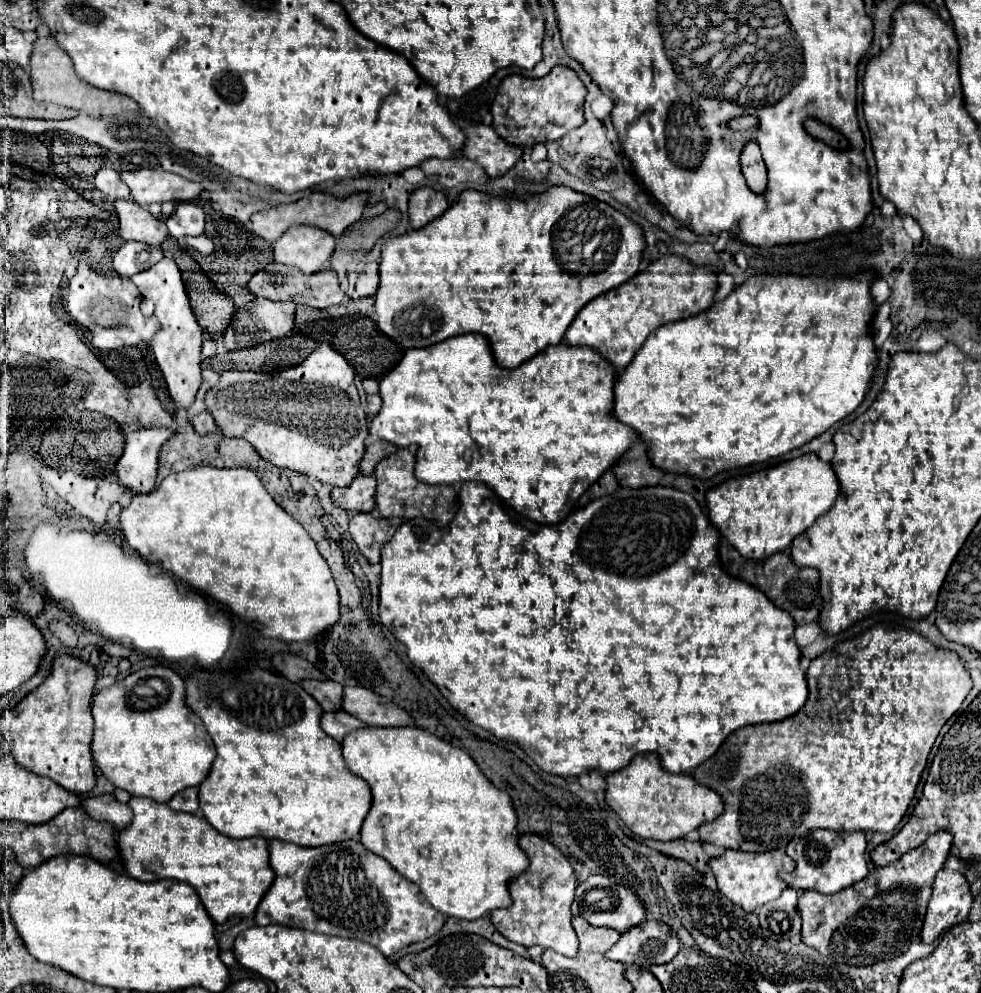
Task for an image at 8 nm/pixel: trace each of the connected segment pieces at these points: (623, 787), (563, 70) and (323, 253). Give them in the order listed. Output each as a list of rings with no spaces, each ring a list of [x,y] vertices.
[[[637,754],[623,770],[605,774],[605,802],[625,826],[639,838],[675,840],[697,830],[699,824],[715,820],[723,812],[717,792],[697,784],[689,774],[671,774],[661,768],[655,754]]]
[[[555,66],[545,78],[523,78],[509,76],[501,82],[499,92],[493,100],[493,128],[499,132],[503,140],[515,146],[533,146],[539,142],[559,140],[569,130],[581,126],[583,118],[583,102],[585,102],[585,86],[579,76],[567,66]]]
[[[291,226],[275,244],[275,262],[295,266],[301,272],[319,272],[335,250],[335,238],[315,226]]]

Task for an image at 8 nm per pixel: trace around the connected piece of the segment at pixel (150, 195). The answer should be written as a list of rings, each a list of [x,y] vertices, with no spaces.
[[[161,168],[121,172],[121,180],[131,188],[131,196],[139,206],[149,206],[153,202],[187,202],[197,198],[203,190],[201,184]]]

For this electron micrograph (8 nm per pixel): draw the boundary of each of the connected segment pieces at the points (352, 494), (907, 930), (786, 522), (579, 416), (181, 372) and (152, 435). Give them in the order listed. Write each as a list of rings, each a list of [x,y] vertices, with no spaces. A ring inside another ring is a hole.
[[[359,474],[347,488],[333,488],[331,500],[347,512],[371,512],[375,508],[375,486],[377,480],[373,476]]]
[[[945,830],[935,832],[919,848],[885,868],[875,868],[867,878],[851,884],[851,888],[843,888],[835,896],[823,896],[815,890],[803,892],[797,906],[803,918],[803,944],[829,960],[851,966],[871,966],[901,956],[919,938],[933,878],[949,858],[951,840],[953,836]]]
[[[805,454],[763,472],[731,478],[707,492],[711,524],[745,558],[763,560],[787,548],[819,516],[827,514],[839,496],[839,484],[829,462]]]
[[[463,334],[463,336],[453,336],[447,338],[439,344],[427,346],[427,348],[415,348],[407,350],[401,362],[379,380],[379,396],[383,400],[383,406],[379,414],[373,418],[369,432],[403,448],[403,446],[419,446],[419,456],[415,464],[415,478],[419,482],[427,484],[457,484],[457,482],[479,482],[487,484],[507,506],[511,506],[519,516],[537,522],[537,524],[557,524],[563,520],[569,512],[573,502],[605,472],[613,466],[613,462],[637,440],[637,432],[631,430],[629,426],[621,424],[611,416],[611,406],[613,406],[613,384],[615,384],[615,370],[611,364],[599,354],[593,352],[593,348],[571,348],[567,344],[557,344],[551,348],[545,348],[539,352],[539,356],[533,356],[525,364],[521,364],[515,370],[505,370],[499,368],[491,356],[491,348],[487,337],[482,334]]]
[[[163,258],[153,268],[139,272],[131,278],[139,292],[145,298],[151,298],[155,302],[155,316],[161,322],[161,332],[151,340],[151,350],[155,354],[155,360],[165,376],[167,390],[175,402],[181,402],[185,408],[189,408],[195,400],[195,394],[201,386],[201,342],[203,342],[203,330],[195,320],[195,314],[189,306],[189,298],[181,280],[181,272],[177,264],[171,258]]]
[[[141,428],[141,430],[129,432],[127,438],[125,438],[125,452],[115,466],[119,482],[125,488],[131,488],[135,494],[151,492],[155,488],[155,480],[157,480],[157,464],[159,464],[161,446],[171,436],[173,436],[173,430],[169,430],[169,428]]]

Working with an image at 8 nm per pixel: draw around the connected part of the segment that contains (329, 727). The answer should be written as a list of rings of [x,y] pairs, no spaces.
[[[339,710],[339,712],[323,712],[321,716],[321,728],[335,738],[337,742],[341,742],[351,730],[357,728],[365,728],[365,724],[361,724],[357,718],[353,718],[351,714]]]

